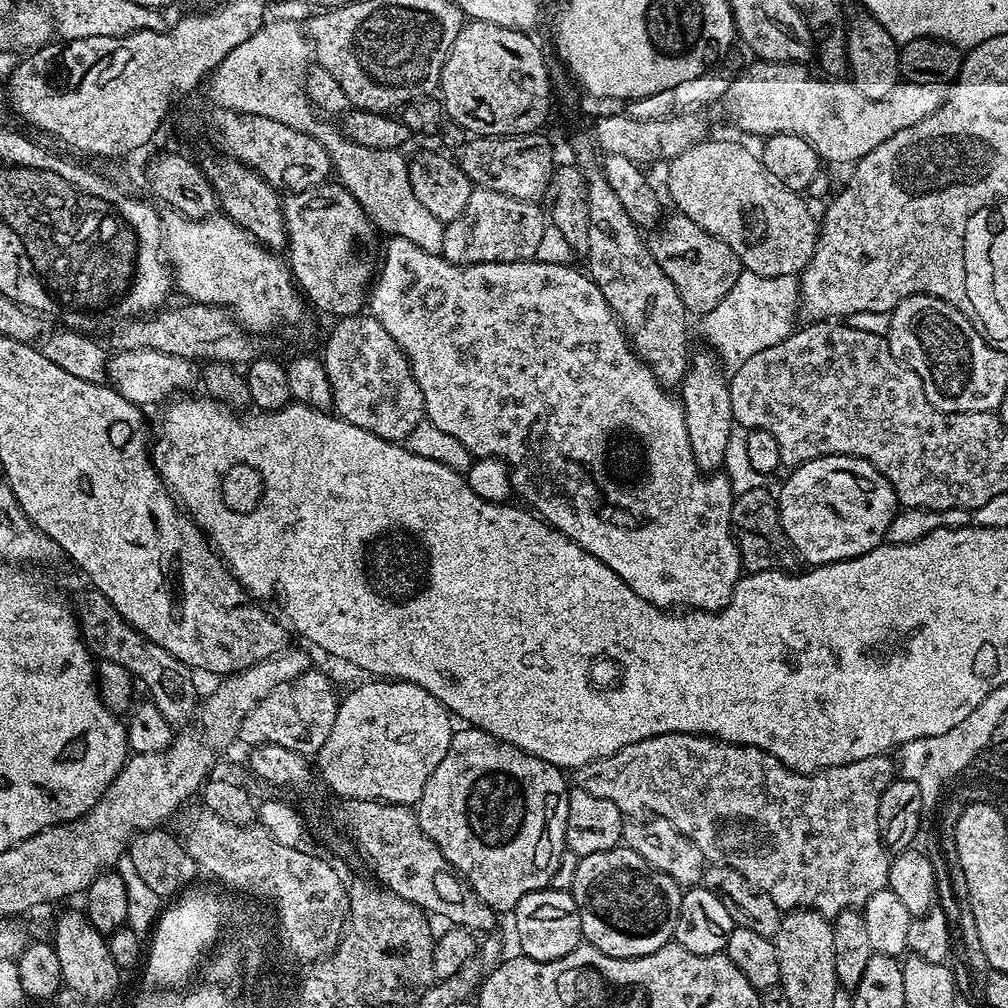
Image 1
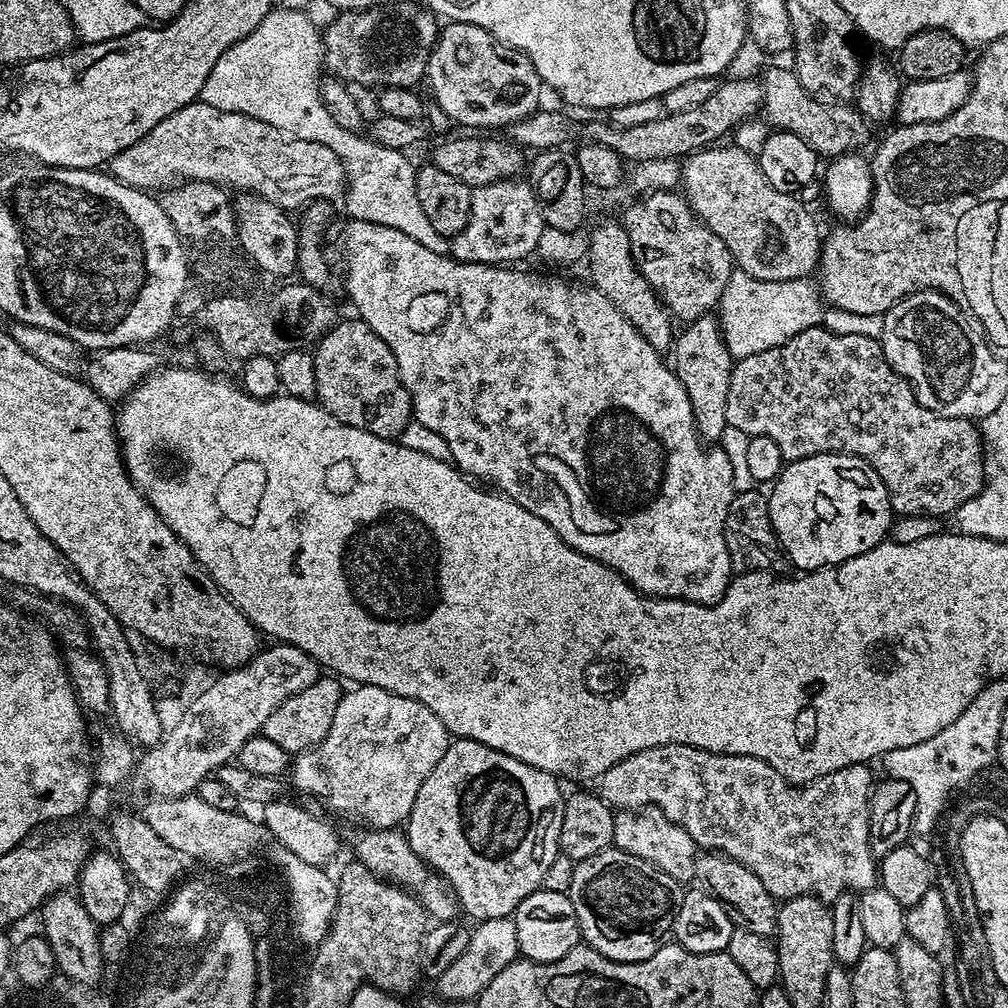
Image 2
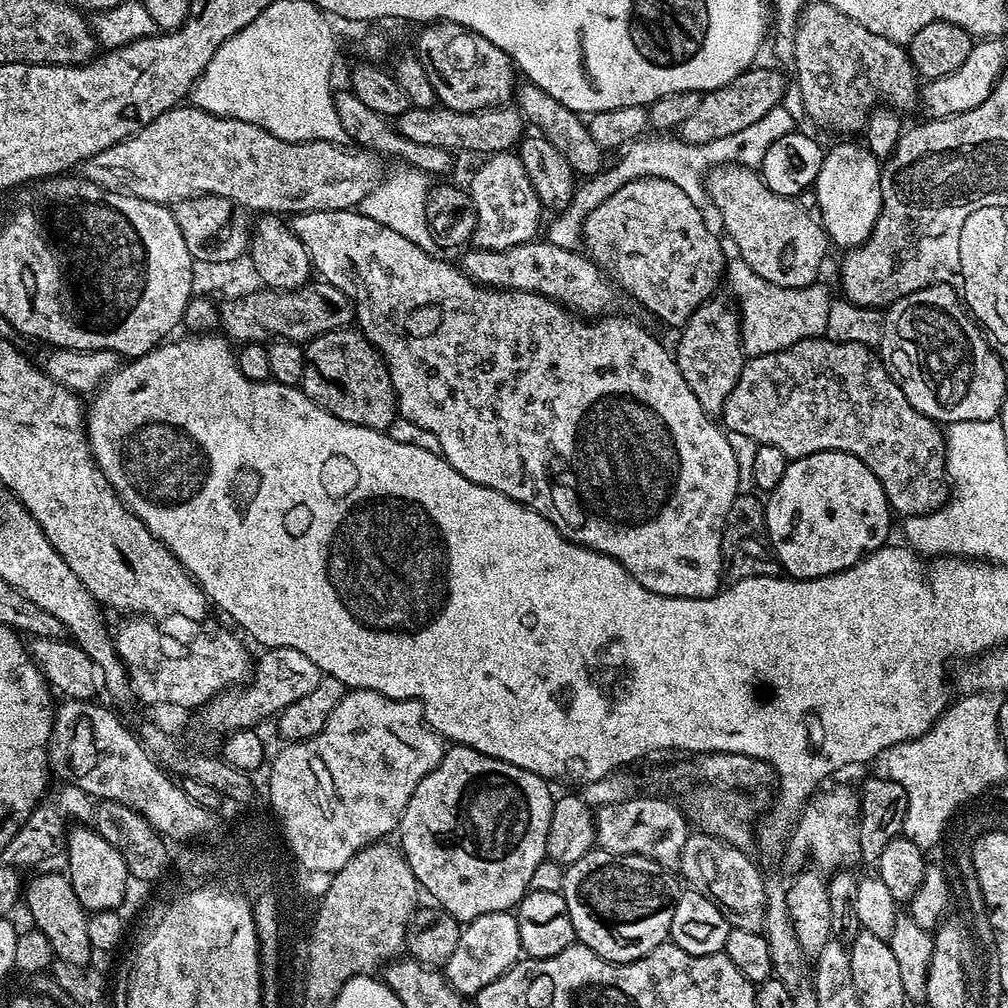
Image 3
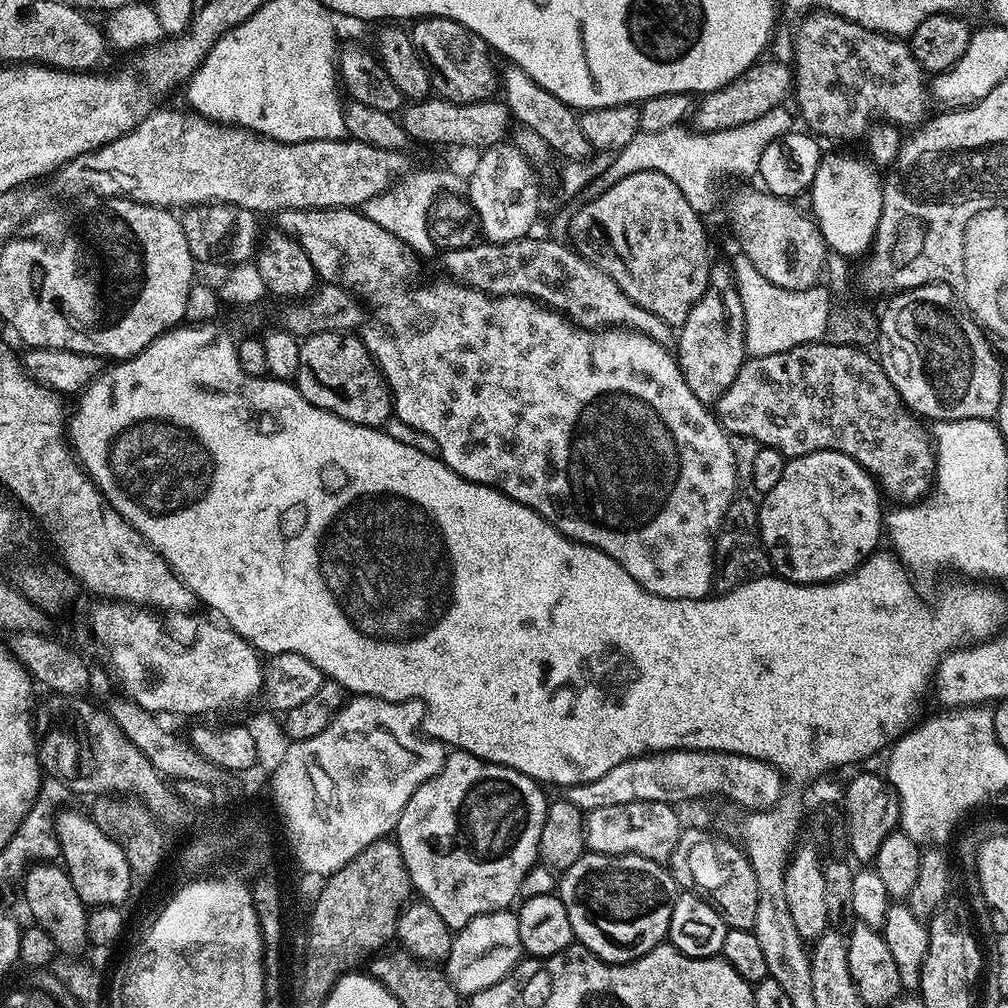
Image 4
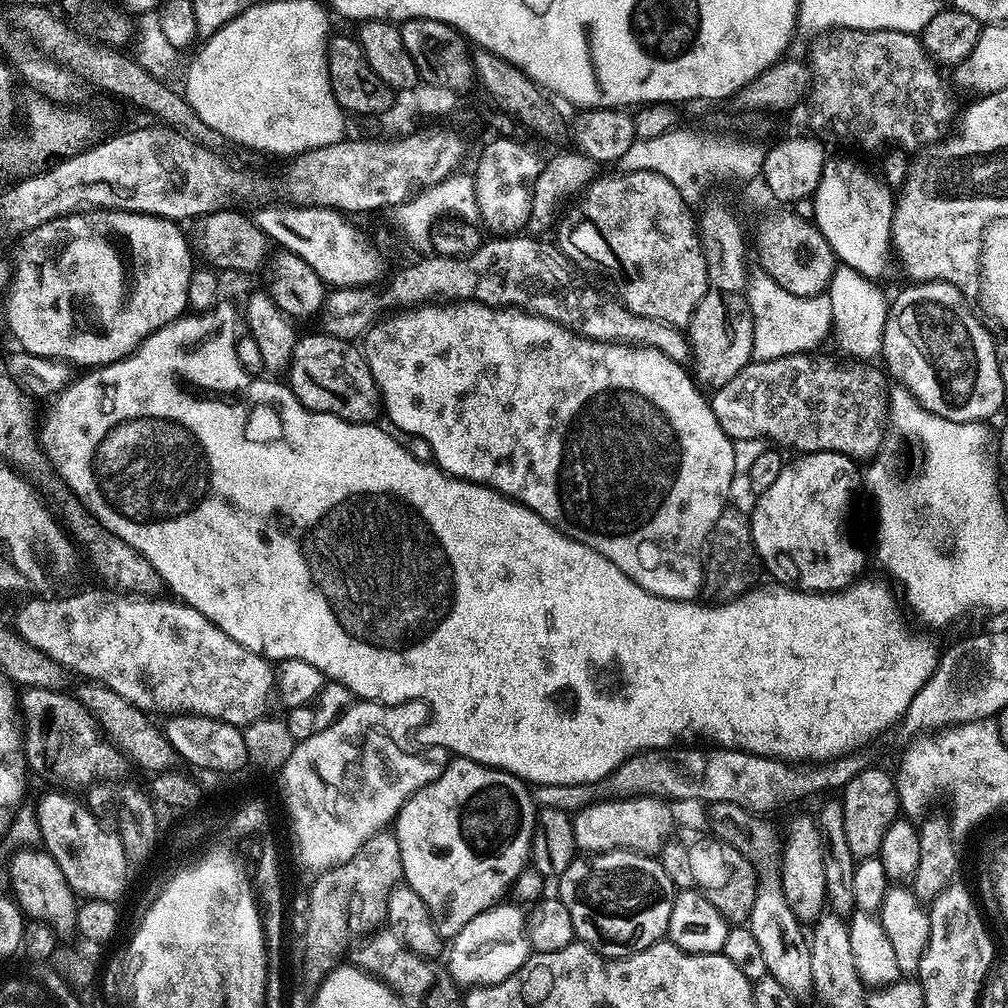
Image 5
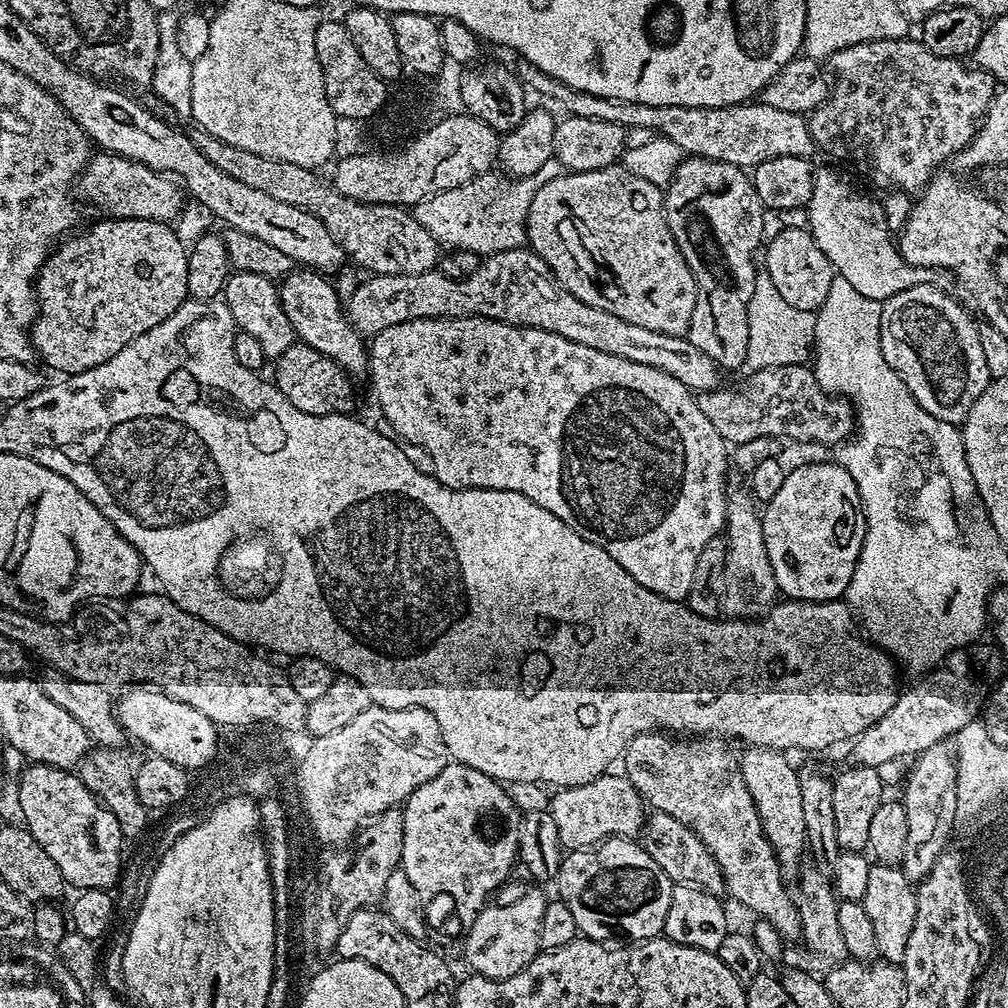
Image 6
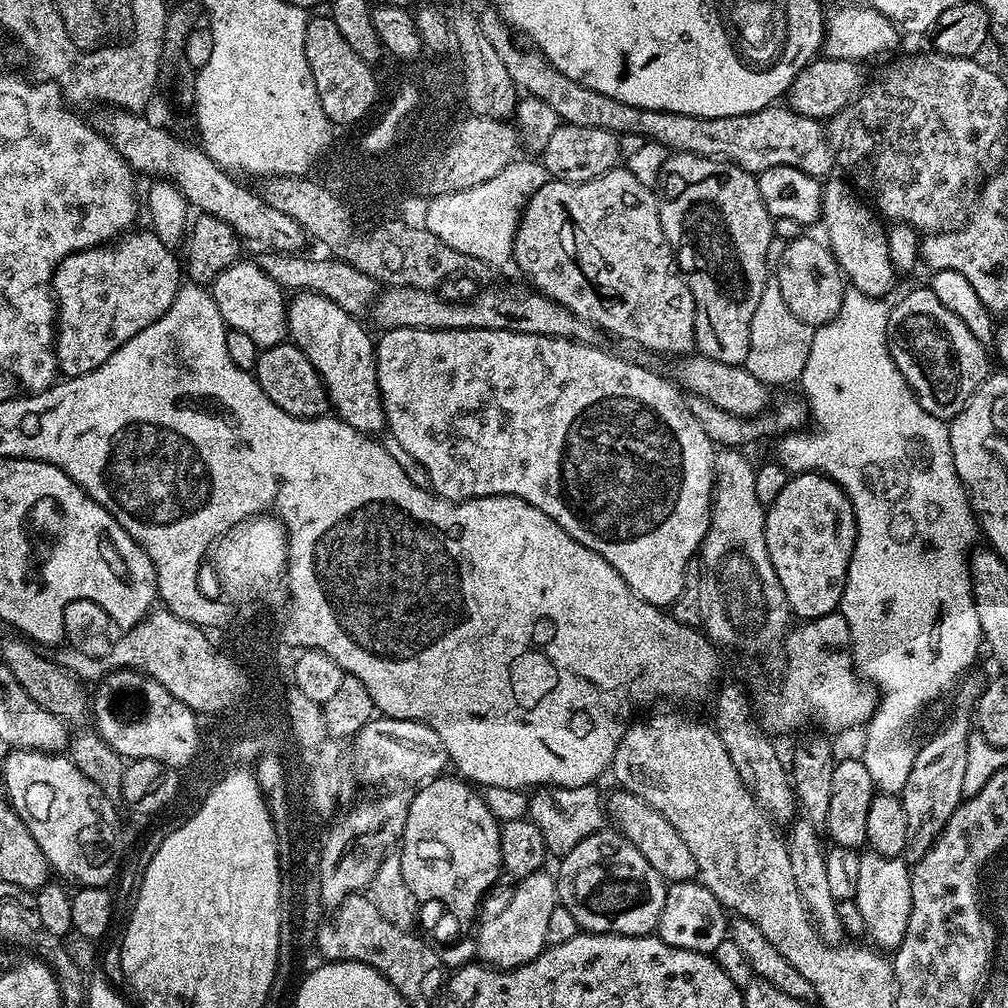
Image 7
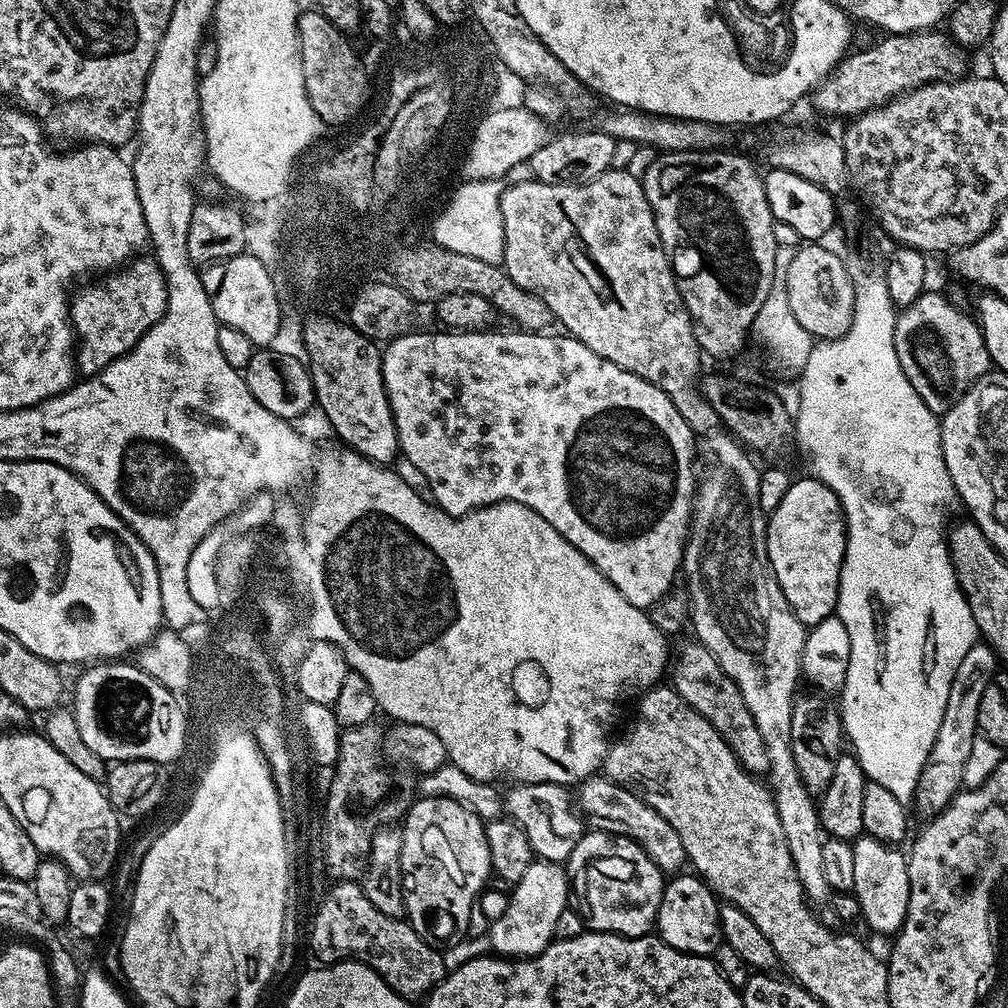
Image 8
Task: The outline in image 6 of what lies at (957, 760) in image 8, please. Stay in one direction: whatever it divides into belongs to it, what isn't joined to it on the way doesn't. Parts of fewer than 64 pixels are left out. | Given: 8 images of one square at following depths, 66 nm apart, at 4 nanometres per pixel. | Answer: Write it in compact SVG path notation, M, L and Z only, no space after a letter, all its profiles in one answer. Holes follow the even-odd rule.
M941 743L926 749L911 761L912 768L910 764L907 769L902 803L908 819L909 849L925 848L926 851L936 854L949 847L948 835L952 832L952 823L957 823L958 820L956 814L958 810L958 782L956 781L958 770L953 749L946 747L948 746Z

